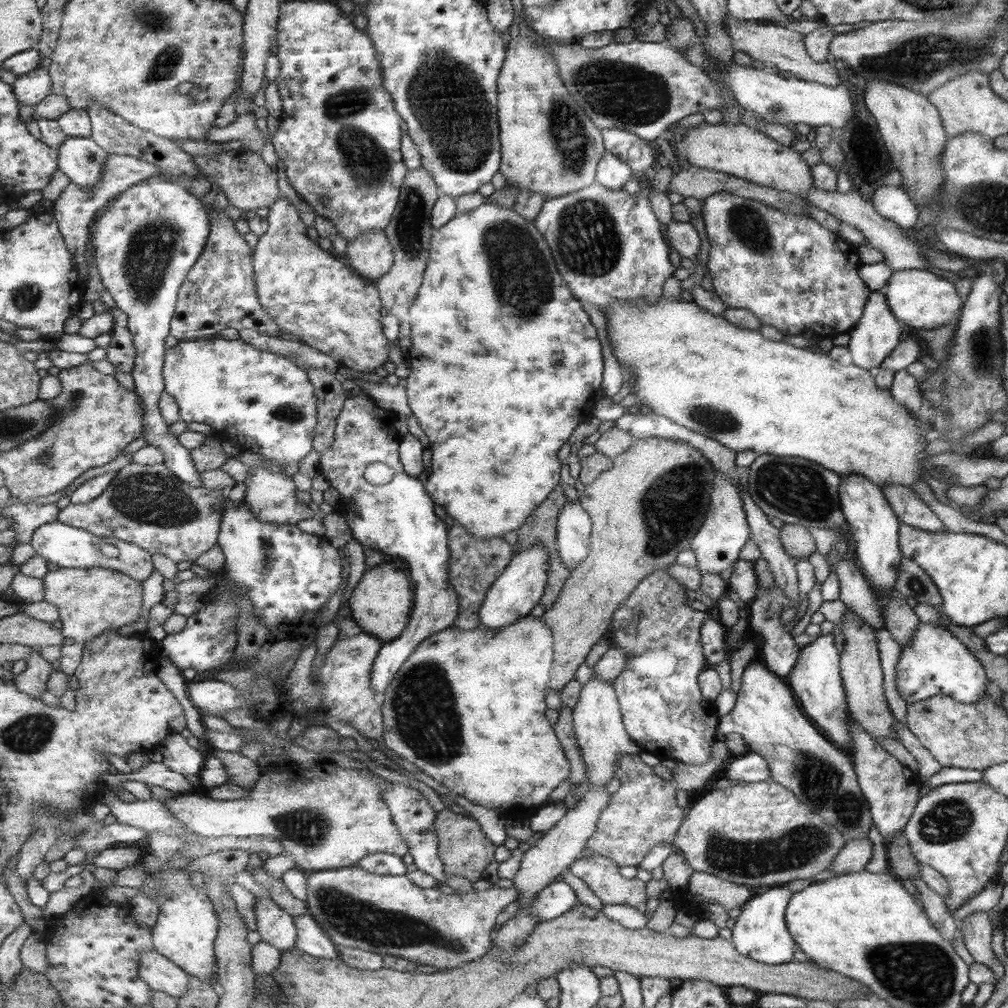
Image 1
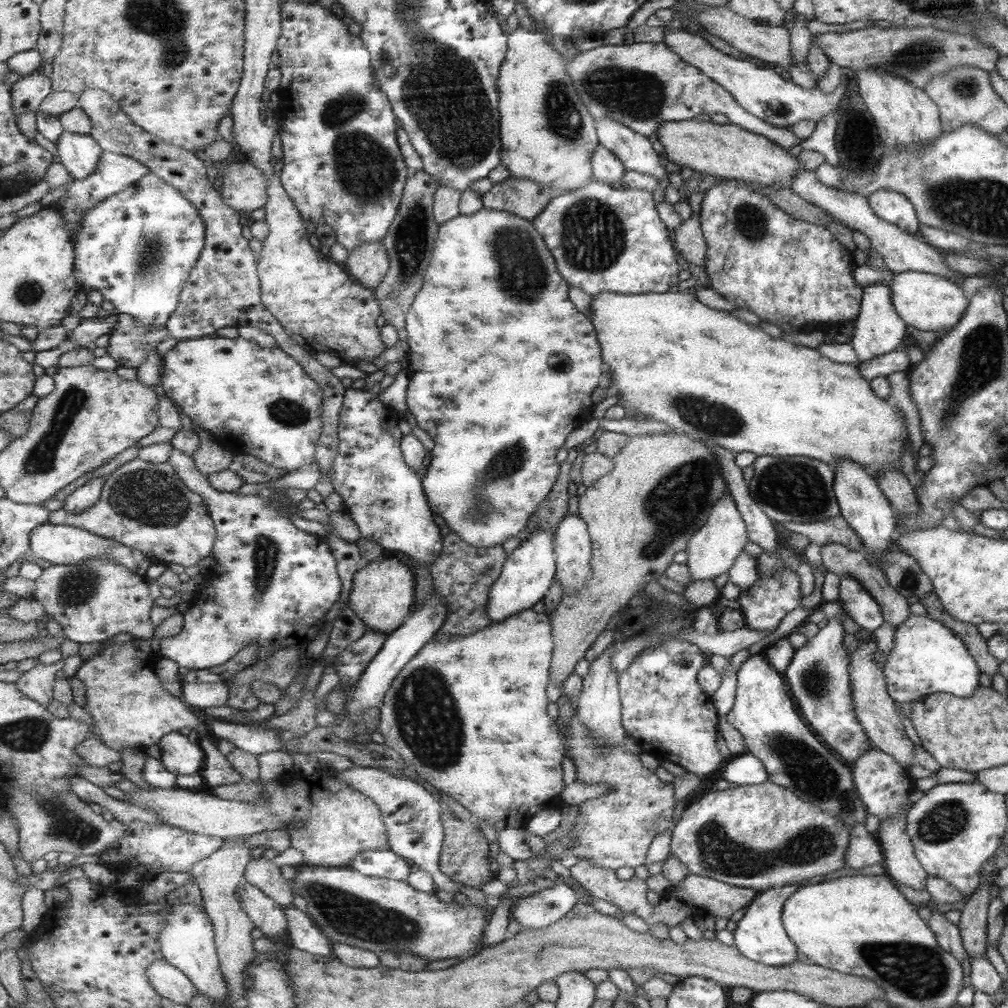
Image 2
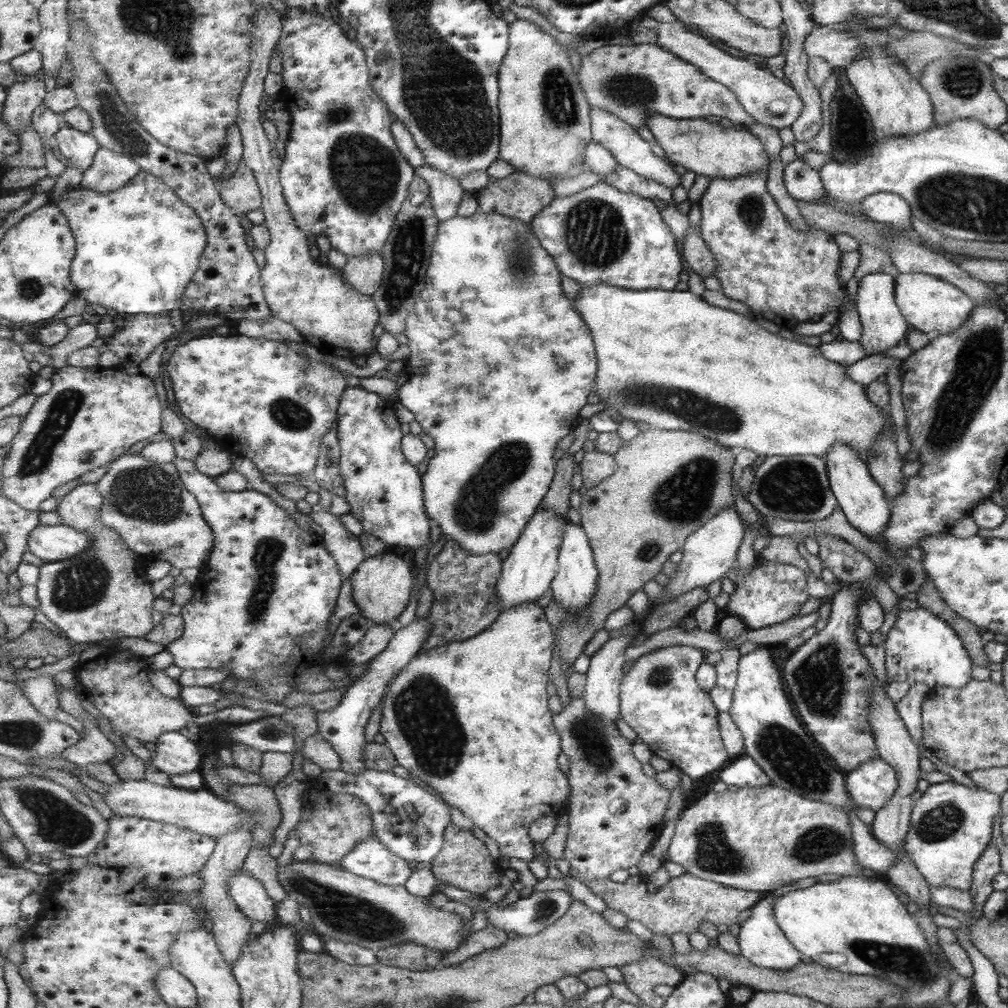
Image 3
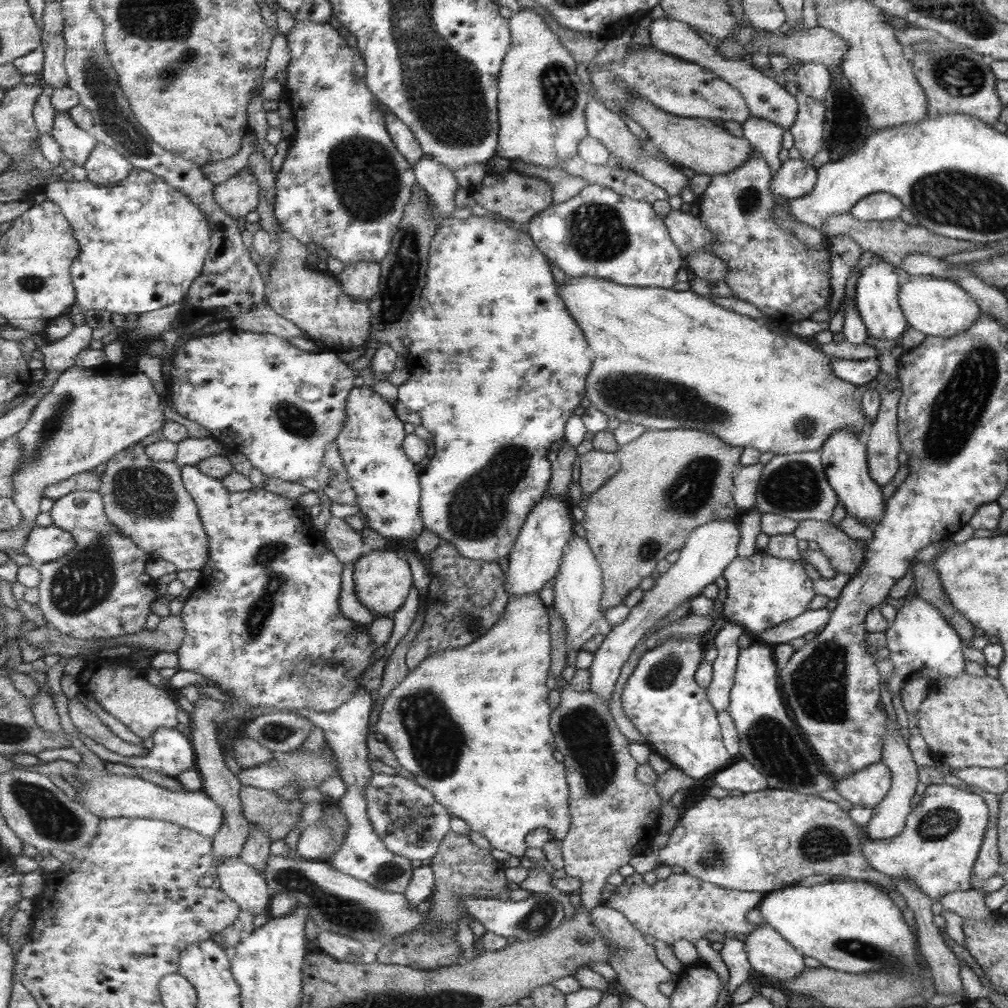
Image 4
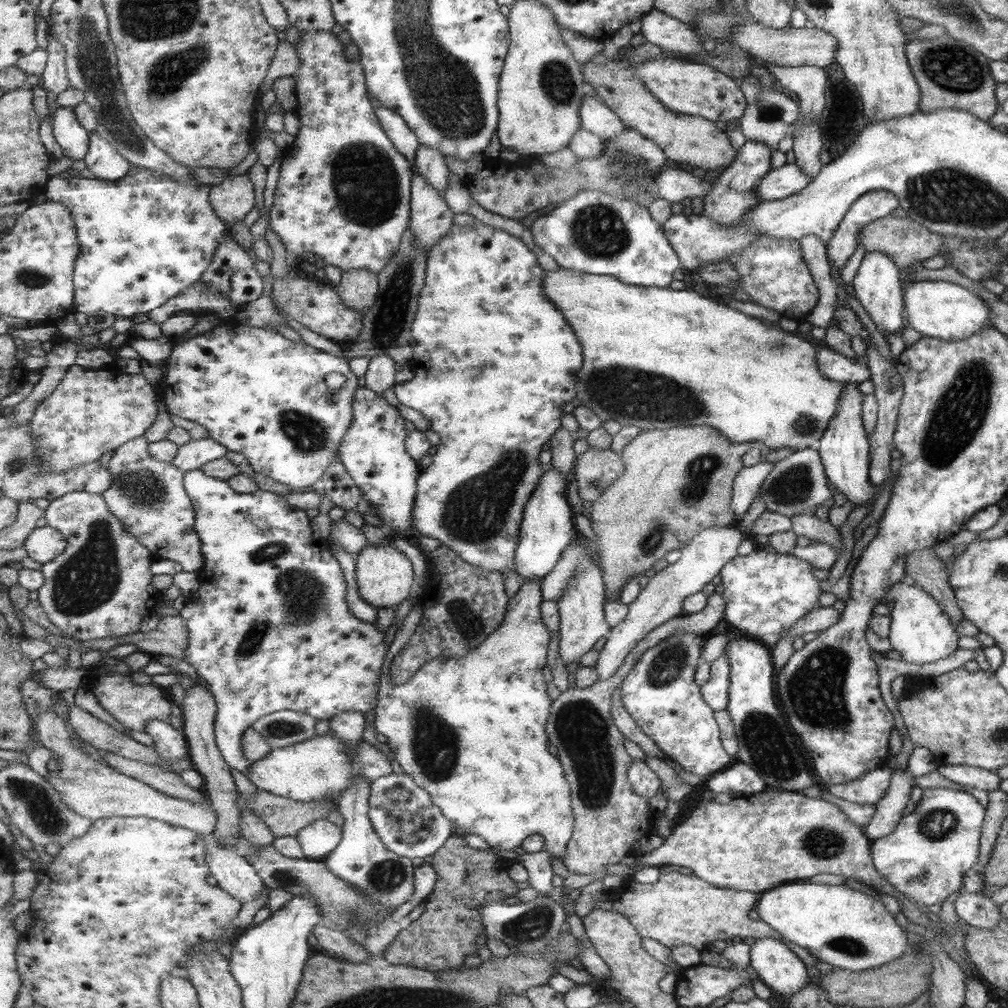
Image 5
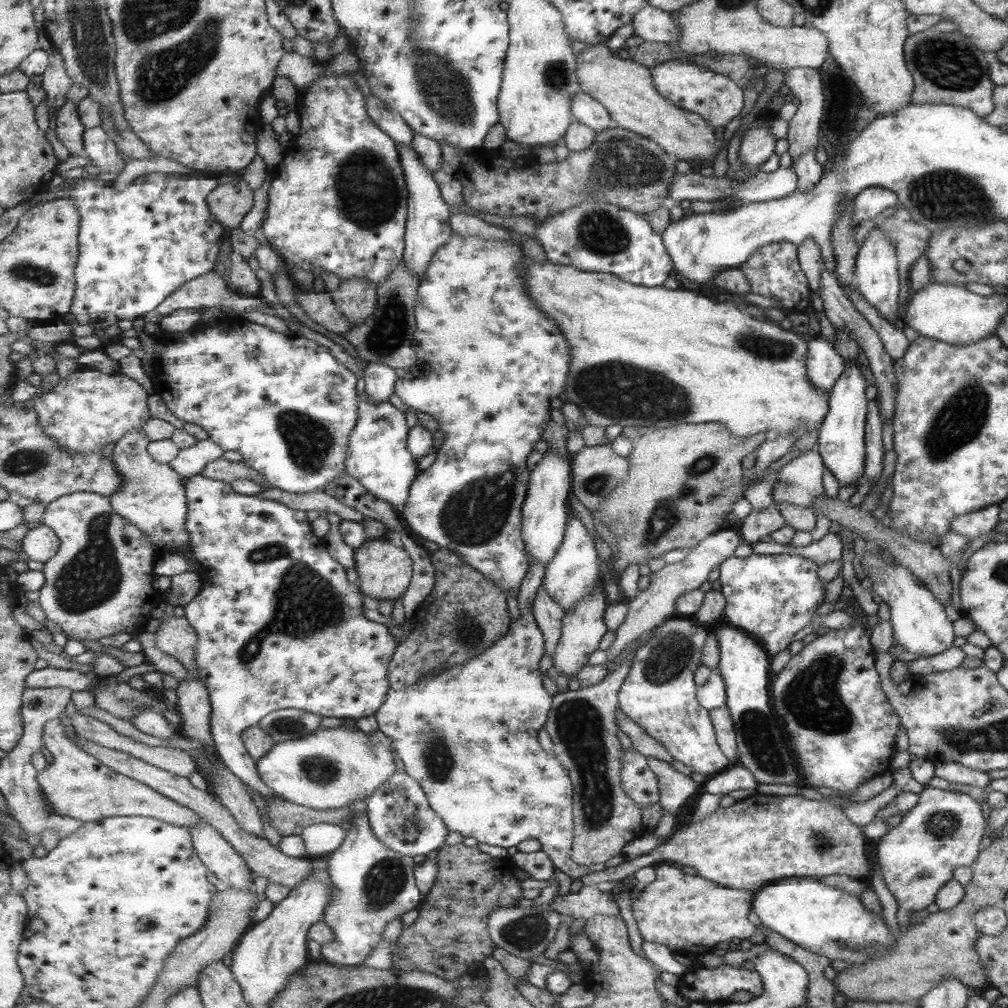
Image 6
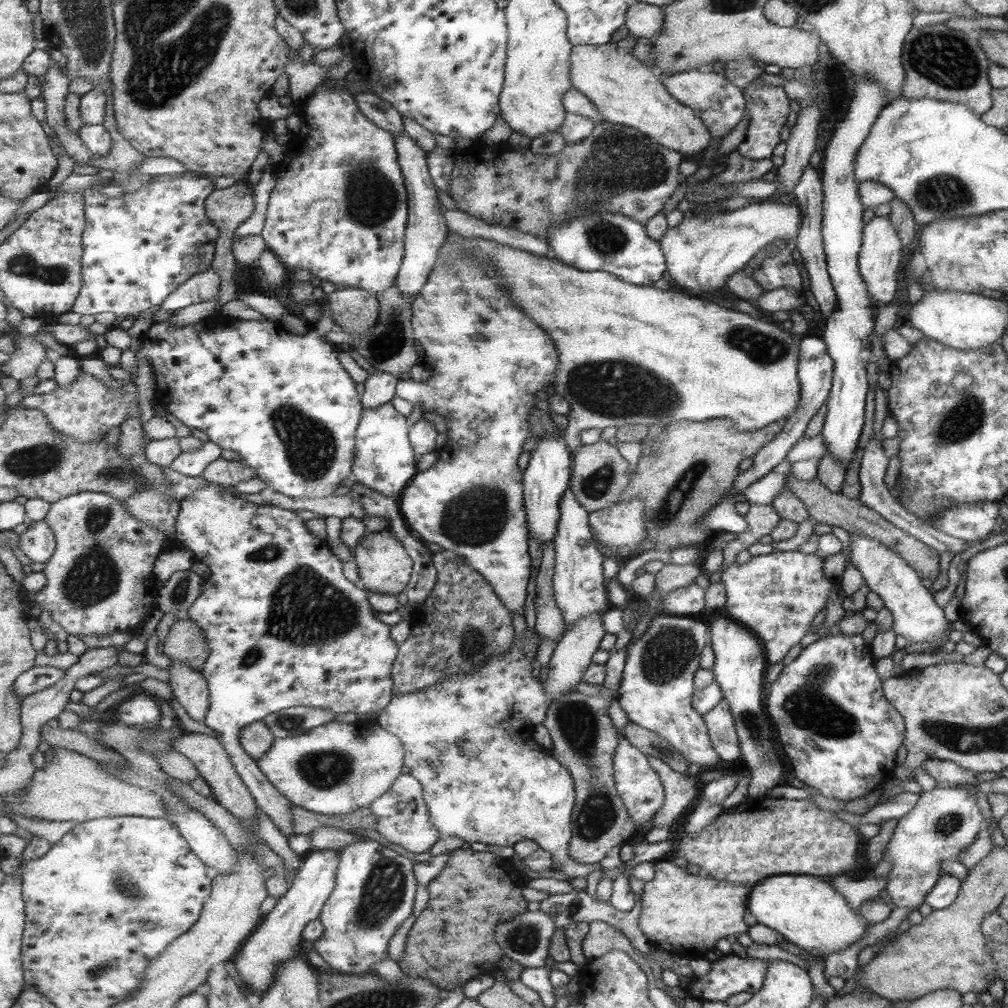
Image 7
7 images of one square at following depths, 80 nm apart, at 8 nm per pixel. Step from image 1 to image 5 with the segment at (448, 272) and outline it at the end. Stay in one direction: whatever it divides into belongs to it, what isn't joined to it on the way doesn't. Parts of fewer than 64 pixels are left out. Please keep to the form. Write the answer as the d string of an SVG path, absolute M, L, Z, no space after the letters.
M477 219L473 226L459 226L455 224L449 234L446 234L428 254L426 283L418 302L416 319L412 325L415 355L410 367L415 372L413 379L396 384L394 387L400 405L404 405L418 412L431 423L431 430L440 437L440 444L434 450L432 463L423 469L418 478L417 502L413 508L414 528L429 538L435 538L442 545L451 547L459 556L466 559L473 566L483 570L494 570L505 574L507 570L516 570L516 552L518 552L522 538L522 522L525 510L531 500L535 487L547 469L537 461L537 456L543 452L543 444L547 444L555 432L562 428L563 404L571 404L577 398L577 376L583 368L583 348L575 336L575 331L560 310L544 295L542 278L546 271L538 263L535 253L526 245L524 240L509 234L504 230L497 230Z

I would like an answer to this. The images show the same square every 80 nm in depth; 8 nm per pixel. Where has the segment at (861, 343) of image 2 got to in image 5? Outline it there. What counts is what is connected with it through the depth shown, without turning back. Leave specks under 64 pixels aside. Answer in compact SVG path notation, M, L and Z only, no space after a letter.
M865 250L852 279L857 300L869 315L876 328L881 331L897 332L905 326L903 292L899 283L899 270L895 262L880 250Z

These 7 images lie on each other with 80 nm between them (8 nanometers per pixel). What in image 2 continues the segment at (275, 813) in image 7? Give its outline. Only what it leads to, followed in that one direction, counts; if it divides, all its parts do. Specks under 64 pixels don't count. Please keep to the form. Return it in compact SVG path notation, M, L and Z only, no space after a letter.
M173 447L173 453L171 453L171 456L172 457L168 460L168 463L172 464L175 467L175 470L178 470L183 482L190 487L191 490L195 491L197 494L201 494L205 499L205 508L207 508L207 511L211 511L211 519L215 520L215 528L218 531L218 537L212 552L212 556L216 559L216 565L211 568L209 573L213 577L213 580L207 582L205 588L201 589L199 606L190 605L183 613L185 619L183 632L177 636L172 636L171 638L161 639L160 649L158 650L160 657L175 660L175 662L179 663L179 666L183 666L188 670L203 670L203 668L211 668L211 666L227 664L227 662L233 660L243 648L247 648L247 646L253 644L253 642L256 642L258 648L260 648L254 660L255 664L259 663L263 657L271 653L271 649L297 648L299 653L305 652L305 650L309 648L309 644L322 633L323 625L326 622L325 618L327 618L327 614L329 614L329 611L335 606L335 603L340 600L342 590L344 589L344 584L337 568L337 559L328 545L327 537L312 535L307 531L297 528L289 518L281 516L281 514L269 504L269 501L265 496L241 495L217 490L210 483L210 478L198 469L195 459L191 456L185 455L185 453L175 449L175 447Z

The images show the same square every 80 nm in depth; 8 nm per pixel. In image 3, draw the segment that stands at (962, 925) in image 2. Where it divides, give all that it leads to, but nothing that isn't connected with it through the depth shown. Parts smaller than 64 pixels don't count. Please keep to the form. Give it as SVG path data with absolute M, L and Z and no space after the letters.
M990 840L987 848L983 850L982 856L974 864L973 885L968 891L969 894L971 894L971 898L973 898L974 906L969 913L965 913L967 925L960 927L963 934L968 936L969 926L971 926L977 918L983 917L982 904L993 891L993 879L999 875L999 872L999 850L997 850L997 846L993 844L993 840Z

